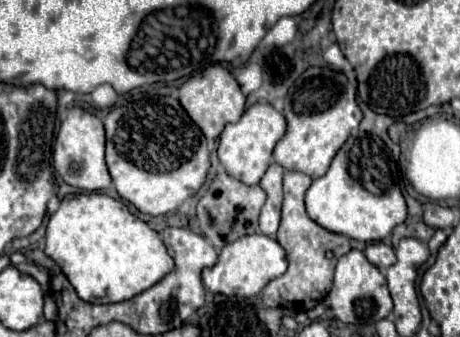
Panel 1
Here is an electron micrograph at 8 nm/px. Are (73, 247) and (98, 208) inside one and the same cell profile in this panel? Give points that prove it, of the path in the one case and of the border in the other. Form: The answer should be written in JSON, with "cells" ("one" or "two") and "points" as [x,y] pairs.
{"cells":"one","points":[[69,239]]}

